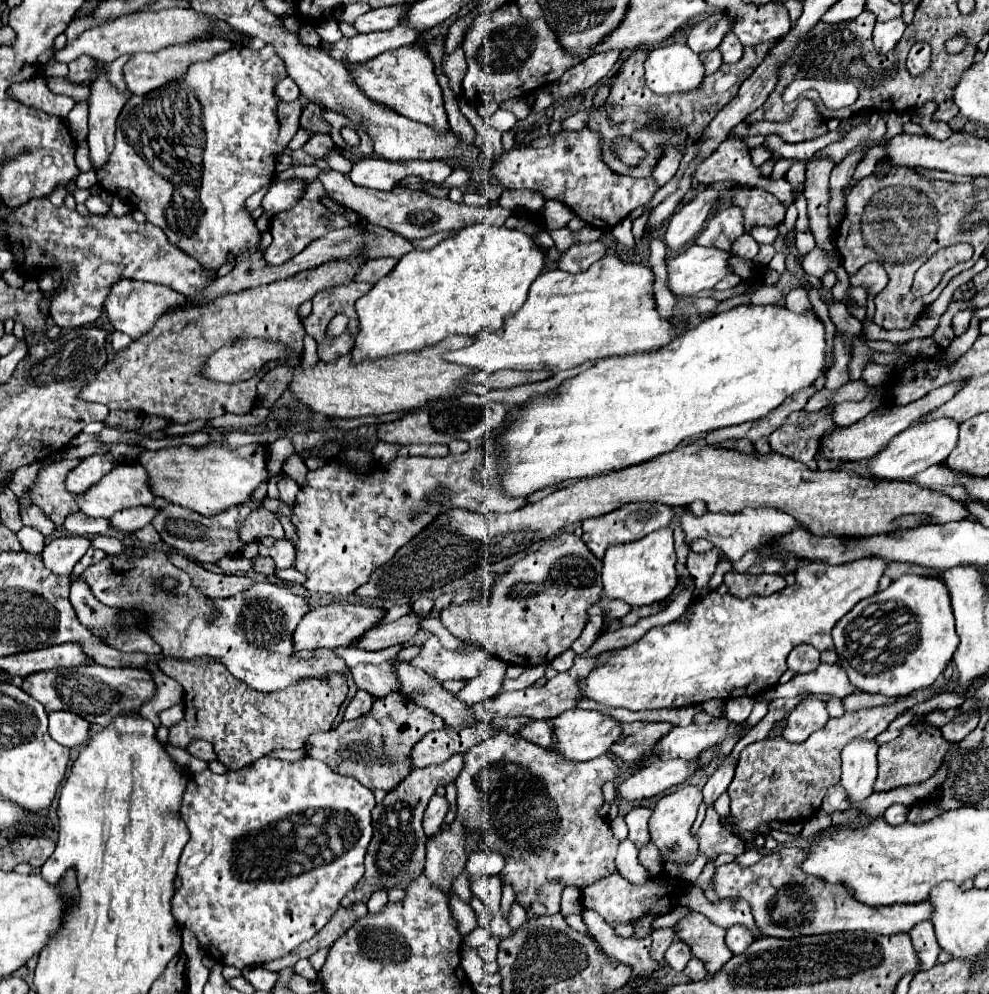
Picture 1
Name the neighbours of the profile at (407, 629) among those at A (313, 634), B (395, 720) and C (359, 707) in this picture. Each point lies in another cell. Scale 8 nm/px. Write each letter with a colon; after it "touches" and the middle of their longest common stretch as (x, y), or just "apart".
A: touches (363, 635)
B: apart
C: apart

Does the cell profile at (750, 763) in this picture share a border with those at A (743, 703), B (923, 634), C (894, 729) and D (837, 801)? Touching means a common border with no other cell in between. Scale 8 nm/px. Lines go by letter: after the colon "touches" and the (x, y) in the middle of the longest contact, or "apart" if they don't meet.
A: apart
B: touches (917, 690)
C: touches (891, 721)
D: touches (825, 794)

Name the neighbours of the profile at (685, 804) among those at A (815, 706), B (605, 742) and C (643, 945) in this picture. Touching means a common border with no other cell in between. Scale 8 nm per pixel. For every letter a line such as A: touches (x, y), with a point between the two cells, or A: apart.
A: apart
B: apart
C: apart

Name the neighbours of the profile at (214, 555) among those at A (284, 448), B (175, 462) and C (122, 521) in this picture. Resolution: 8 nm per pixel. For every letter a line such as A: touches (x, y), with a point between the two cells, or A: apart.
A: apart
B: touches (204, 514)
C: touches (155, 516)

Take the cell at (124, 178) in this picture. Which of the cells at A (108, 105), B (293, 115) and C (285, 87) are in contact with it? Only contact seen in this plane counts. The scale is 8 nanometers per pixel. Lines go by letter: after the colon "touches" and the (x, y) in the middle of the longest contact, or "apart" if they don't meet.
A: touches (114, 134)
B: touches (279, 127)
C: touches (275, 87)

